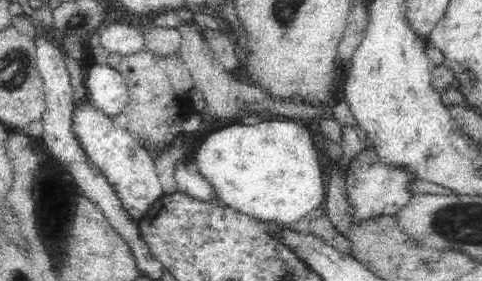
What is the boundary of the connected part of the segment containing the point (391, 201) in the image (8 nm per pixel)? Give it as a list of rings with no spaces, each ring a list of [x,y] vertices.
[[[368,145],[365,149],[355,154],[349,162],[349,168],[345,172],[347,189],[353,203],[353,220],[370,219],[377,215],[396,215],[405,204],[411,202],[414,193],[410,190],[417,175],[401,165],[389,165],[381,159],[381,155],[373,146]]]

